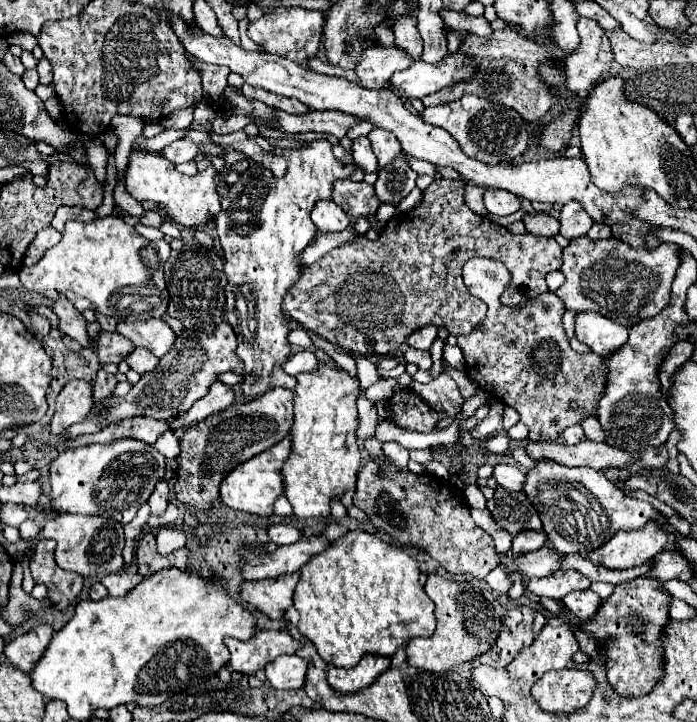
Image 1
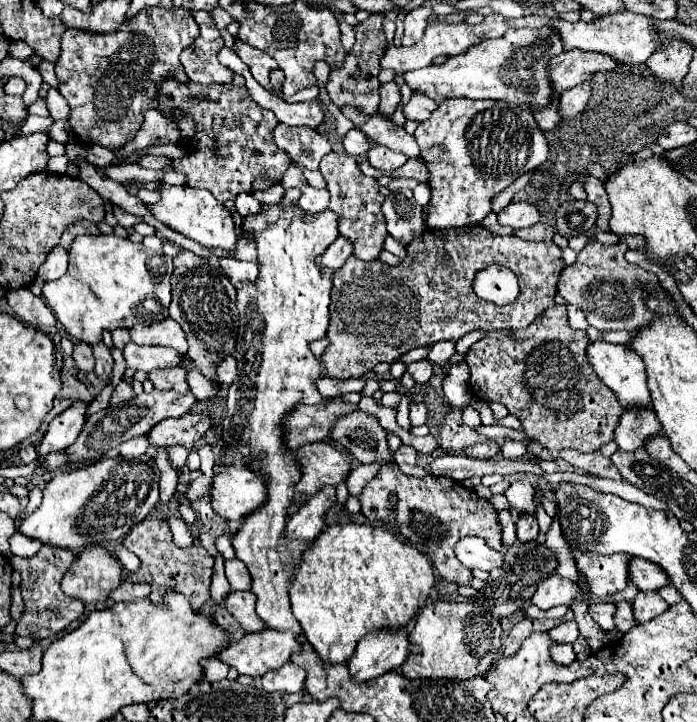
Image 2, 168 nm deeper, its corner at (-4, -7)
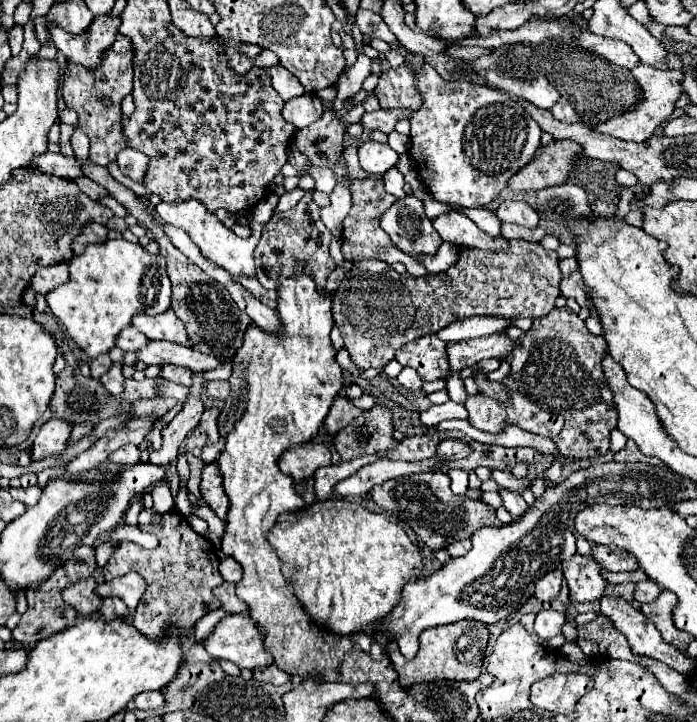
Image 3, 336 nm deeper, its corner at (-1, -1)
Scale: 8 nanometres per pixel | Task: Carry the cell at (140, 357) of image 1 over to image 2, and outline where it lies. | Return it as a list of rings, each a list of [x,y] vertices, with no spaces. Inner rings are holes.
[[[161,368],[161,370],[149,372],[147,378],[153,382],[155,388],[161,388],[161,390],[173,388],[177,392],[189,392],[183,368]]]

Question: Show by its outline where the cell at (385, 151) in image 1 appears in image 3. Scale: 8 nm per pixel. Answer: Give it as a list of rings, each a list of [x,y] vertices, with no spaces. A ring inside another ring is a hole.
[[[362,142],[358,148],[360,166],[368,174],[384,174],[398,162],[398,154],[388,144],[378,142]]]

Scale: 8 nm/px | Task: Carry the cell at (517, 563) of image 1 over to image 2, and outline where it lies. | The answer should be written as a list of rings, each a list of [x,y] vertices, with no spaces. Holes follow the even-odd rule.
[[[467,536],[459,540],[455,546],[457,558],[467,566],[467,568],[479,568],[479,570],[495,570],[499,564],[503,564],[503,552],[491,550],[483,538],[477,536]]]

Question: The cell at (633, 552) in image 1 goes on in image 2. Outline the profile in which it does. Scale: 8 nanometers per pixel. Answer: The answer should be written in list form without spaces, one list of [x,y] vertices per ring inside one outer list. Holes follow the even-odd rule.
[[[577,552],[577,568],[583,572],[589,580],[591,594],[597,598],[605,598],[607,594],[623,590],[629,580],[627,580],[627,560],[633,556],[623,556],[623,554],[611,554],[611,556],[601,556],[593,552]]]

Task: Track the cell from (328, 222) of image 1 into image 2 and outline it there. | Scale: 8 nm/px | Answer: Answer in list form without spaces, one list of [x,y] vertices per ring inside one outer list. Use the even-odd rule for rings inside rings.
[[[339,236],[323,254],[323,266],[337,270],[345,262],[345,258],[351,256],[351,242],[345,240],[345,236]]]

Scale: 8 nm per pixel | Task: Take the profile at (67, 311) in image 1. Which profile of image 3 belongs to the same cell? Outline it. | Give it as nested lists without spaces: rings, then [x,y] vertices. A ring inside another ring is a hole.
[[[114,362],[114,364],[112,364],[112,368],[110,368],[102,378],[100,378],[100,382],[102,382],[102,386],[108,390],[108,394],[112,394],[112,396],[120,398],[120,394],[122,394],[122,390],[124,390],[122,364]]]

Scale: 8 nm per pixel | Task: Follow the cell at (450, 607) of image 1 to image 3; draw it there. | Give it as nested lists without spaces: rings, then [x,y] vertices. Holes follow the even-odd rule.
[[[462,620],[456,624],[422,630],[418,654],[414,658],[404,658],[393,640],[387,644],[385,652],[400,676],[400,684],[404,688],[410,688],[412,684],[436,680],[476,680],[482,668],[486,642],[488,642],[488,628],[484,624],[476,620]]]

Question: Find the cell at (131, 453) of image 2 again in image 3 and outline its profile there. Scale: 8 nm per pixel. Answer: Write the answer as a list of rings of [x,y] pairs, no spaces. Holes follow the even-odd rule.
[[[130,444],[130,446],[126,446],[126,448],[120,448],[120,450],[116,450],[116,452],[110,456],[110,462],[122,464],[122,466],[136,464],[138,460],[140,460],[140,450],[138,450],[134,444]]]

